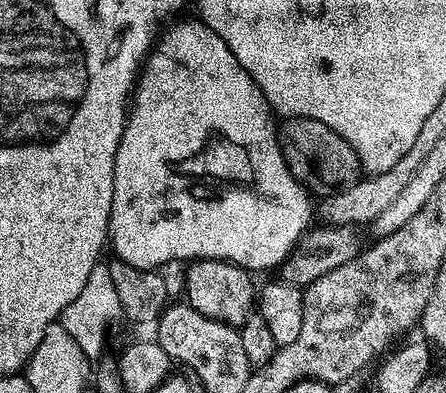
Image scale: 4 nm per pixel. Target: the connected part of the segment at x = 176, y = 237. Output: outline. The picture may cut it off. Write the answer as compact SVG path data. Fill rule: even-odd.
M202 20L174 22L172 21L158 35L155 45L151 47L151 53L148 54L147 61L143 64L129 103L127 123L123 129L121 144L115 153L115 167L113 168L110 249L115 249L114 257L120 258L125 264L133 264L133 268L145 268L146 270L163 268L166 262L184 261L183 263L186 263L188 260L216 258L222 262L231 262L235 266L241 266L248 272L274 271L290 256L300 238L312 225L312 195L307 187L299 185L299 181L289 172L279 147L277 118L269 100L263 95L261 88L253 80L253 76L249 76L249 72L245 72L245 68L241 68L241 64L237 64L237 56L233 56L233 52L229 52L229 44L225 44L225 40L221 40L221 36L217 36L217 32L213 32L213 28L206 26Z

